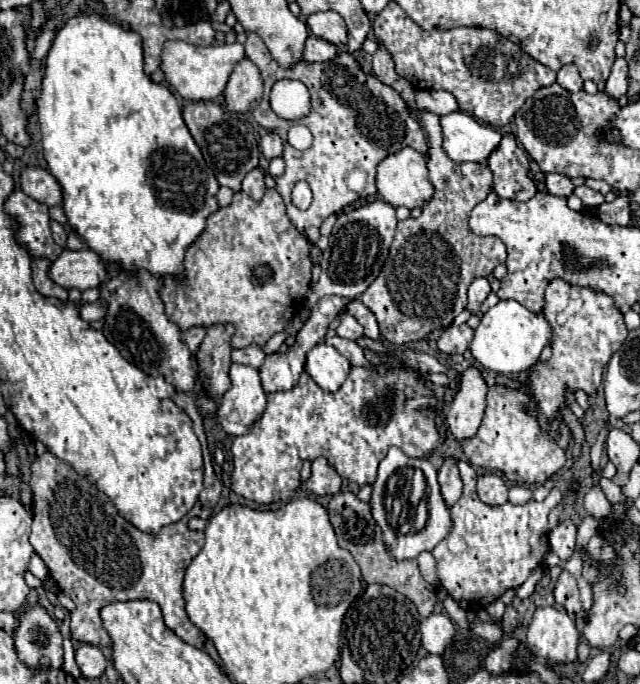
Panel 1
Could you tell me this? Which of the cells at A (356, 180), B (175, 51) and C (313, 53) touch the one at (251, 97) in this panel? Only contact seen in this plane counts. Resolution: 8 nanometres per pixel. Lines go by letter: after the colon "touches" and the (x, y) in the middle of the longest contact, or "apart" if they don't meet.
A: touches (261, 79)
B: touches (230, 74)
C: apart

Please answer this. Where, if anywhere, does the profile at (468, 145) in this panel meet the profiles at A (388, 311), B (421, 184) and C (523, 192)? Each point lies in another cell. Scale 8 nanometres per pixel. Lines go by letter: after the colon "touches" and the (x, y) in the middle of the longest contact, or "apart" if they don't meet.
A: touches (448, 156)
B: apart
C: touches (495, 148)

